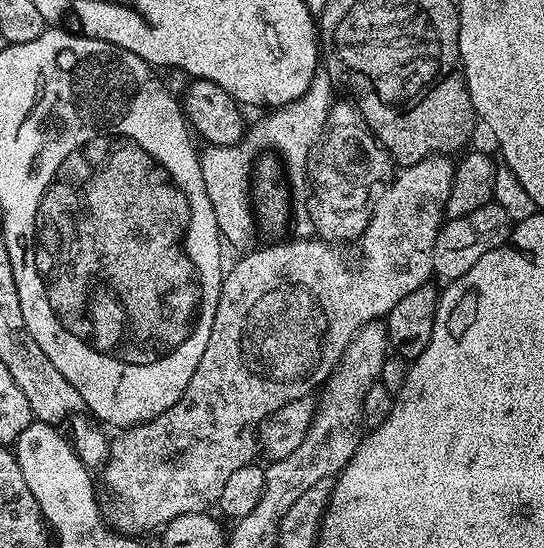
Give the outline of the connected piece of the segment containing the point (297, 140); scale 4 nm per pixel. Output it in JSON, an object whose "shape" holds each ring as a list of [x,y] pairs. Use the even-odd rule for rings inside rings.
{"shape":[[[321,68],[313,76],[313,84],[309,84],[309,92],[305,92],[305,96],[301,96],[297,102],[289,103],[288,106],[272,109],[268,113],[271,115],[261,119],[256,126],[254,123],[248,129],[243,141],[236,146],[204,145],[199,150],[201,180],[205,180],[205,192],[209,196],[209,204],[213,204],[213,216],[217,216],[217,228],[222,241],[228,247],[247,245],[250,247],[252,245],[250,242],[255,238],[257,219],[253,213],[251,184],[253,167],[260,155],[264,152],[274,152],[278,155],[292,187],[308,185],[309,163],[316,153],[331,115],[333,105],[331,90],[333,91],[331,75],[326,69]]]}

